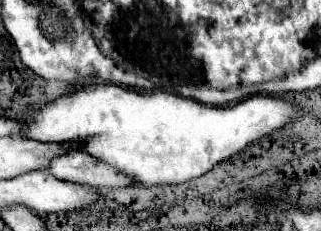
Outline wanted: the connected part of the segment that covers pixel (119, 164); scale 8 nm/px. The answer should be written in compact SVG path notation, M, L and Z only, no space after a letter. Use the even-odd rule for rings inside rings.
M101 83L61 97L35 111L31 121L25 123L23 135L37 141L85 141L79 149L55 157L49 163L47 171L57 179L111 189L133 185L135 179L149 187L201 177L247 145L283 129L299 113L299 105L269 95L253 95L235 107L211 107L165 91L135 93L113 83Z

